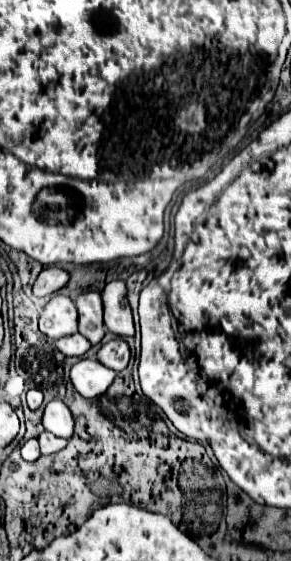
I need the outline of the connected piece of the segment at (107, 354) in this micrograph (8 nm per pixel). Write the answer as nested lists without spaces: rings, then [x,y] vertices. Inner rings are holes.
[[[115,338],[115,340],[107,342],[97,352],[97,360],[103,366],[115,370],[115,372],[125,370],[127,364],[129,364],[129,358],[131,358],[131,352],[129,352],[129,346],[127,346],[127,342],[123,338]]]

